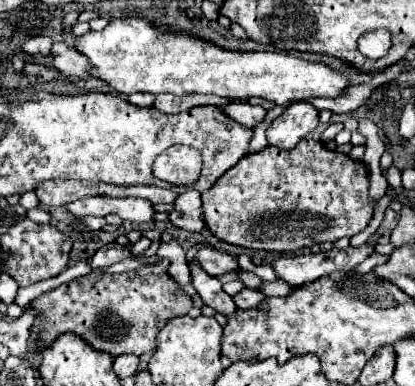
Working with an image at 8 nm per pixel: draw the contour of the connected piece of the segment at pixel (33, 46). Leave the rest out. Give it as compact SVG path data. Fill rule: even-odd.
M37 36L37 38L31 38L29 42L23 44L23 50L27 54L41 54L41 56L47 56L47 52L51 52L51 38L47 36Z

